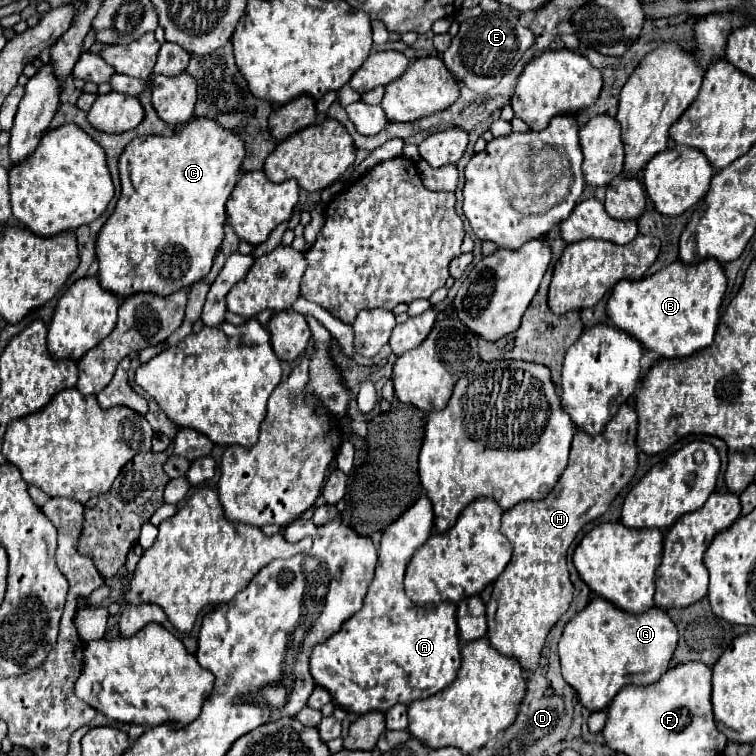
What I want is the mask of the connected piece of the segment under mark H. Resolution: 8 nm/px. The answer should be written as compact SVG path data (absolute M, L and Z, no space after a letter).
M623 404L615 418L611 418L609 426L599 436L587 436L583 430L577 430L571 444L569 464L555 484L555 488L547 494L547 498L539 502L521 502L519 506L503 512L501 532L507 536L513 558L505 572L495 580L491 600L487 602L487 640L489 644L501 652L503 656L515 658L523 670L537 670L541 650L549 630L555 622L569 610L573 600L573 584L567 572L567 550L575 540L577 532L591 520L599 518L607 512L615 496L633 480L637 470L637 412L633 406Z

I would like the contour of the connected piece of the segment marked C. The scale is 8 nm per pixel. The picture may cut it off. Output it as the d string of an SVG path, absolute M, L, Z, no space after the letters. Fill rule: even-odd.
M193 118L169 138L143 136L131 140L119 158L121 198L95 242L95 254L99 260L97 278L101 288L119 298L137 292L169 296L179 290L189 290L193 282L205 278L223 240L225 202L241 176L243 158L243 142L239 142L235 134L227 134L227 130L219 130L209 118ZM131 270L135 276L129 276Z

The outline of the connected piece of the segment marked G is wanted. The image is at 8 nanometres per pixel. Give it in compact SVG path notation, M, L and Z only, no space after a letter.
M593 598L587 608L567 622L557 652L563 678L575 690L579 702L587 710L597 712L605 710L623 686L647 686L659 680L669 670L677 638L677 628L663 608L629 614L603 598Z

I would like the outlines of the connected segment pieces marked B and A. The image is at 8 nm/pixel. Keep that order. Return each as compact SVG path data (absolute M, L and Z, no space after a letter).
M703 260L699 264L685 266L681 262L673 262L671 266L661 268L657 274L629 282L623 280L615 284L609 300L607 300L607 318L611 324L629 336L633 336L645 350L653 350L663 358L687 358L707 346L711 346L717 324L719 324L719 308L723 302L723 294L727 288L727 278L723 266L715 260Z
M423 496L419 498L419 502L415 502L415 506L411 506L411 510L407 510L407 514L403 514L399 520L387 526L387 530L383 530L375 578L369 584L369 590L363 598L363 608L353 618L349 618L335 636L313 648L309 658L313 680L317 686L323 686L341 708L349 708L355 714L381 710L385 712L395 704L411 704L415 700L429 698L439 690L447 688L447 684L455 680L461 662L455 604L443 602L419 606L413 604L403 592L405 566L415 554L415 550L427 542L431 532L433 532L433 506L429 498Z

